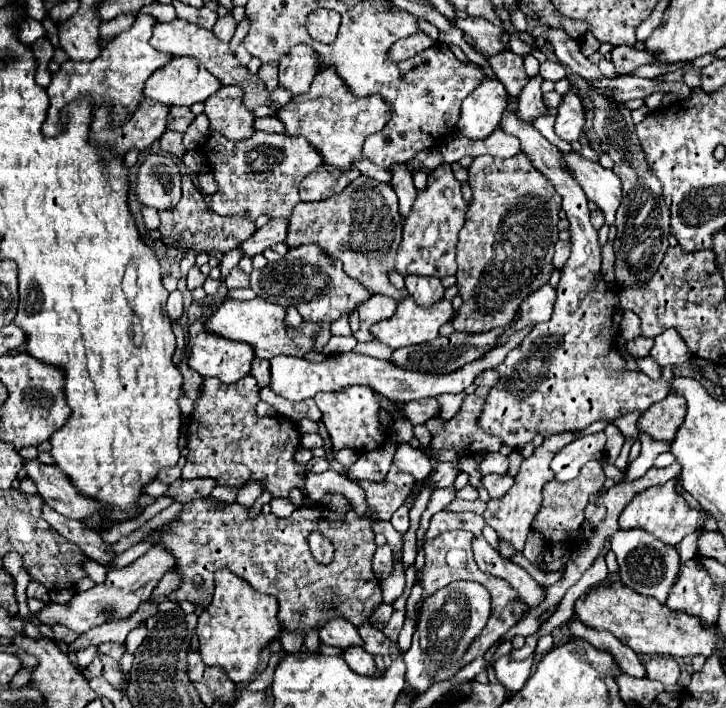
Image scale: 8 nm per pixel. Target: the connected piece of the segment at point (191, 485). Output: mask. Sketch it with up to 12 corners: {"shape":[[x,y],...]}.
{"shape":[[178,479],[166,495],[176,503],[190,503],[210,495],[212,479]]}

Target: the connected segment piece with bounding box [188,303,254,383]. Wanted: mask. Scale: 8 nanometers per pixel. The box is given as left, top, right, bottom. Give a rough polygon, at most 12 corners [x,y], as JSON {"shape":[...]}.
{"shape":[[208,305],[190,327],[188,365],[202,377],[236,383],[250,373],[254,349],[210,333]]}

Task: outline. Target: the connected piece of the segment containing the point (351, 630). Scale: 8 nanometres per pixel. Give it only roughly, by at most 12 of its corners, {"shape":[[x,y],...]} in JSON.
{"shape":[[330,619],[320,641],[338,649],[362,645],[348,619]]}

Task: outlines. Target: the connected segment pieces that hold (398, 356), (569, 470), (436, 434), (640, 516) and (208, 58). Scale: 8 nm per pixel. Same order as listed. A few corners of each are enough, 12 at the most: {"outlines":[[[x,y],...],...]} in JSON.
{"outlines":[[[506,327],[454,331],[402,347],[392,363],[424,373],[452,373],[484,357]],[[606,435],[566,445],[552,459],[558,481],[574,479],[584,463],[604,455]],[[466,395],[452,421],[434,417],[430,455],[458,463],[500,451],[502,441],[478,425],[484,397]],[[678,479],[638,493],[620,529],[640,527],[668,545],[702,529],[706,515]],[[156,23],[154,49],[196,57],[248,109],[272,105],[266,85],[210,29]]]}

